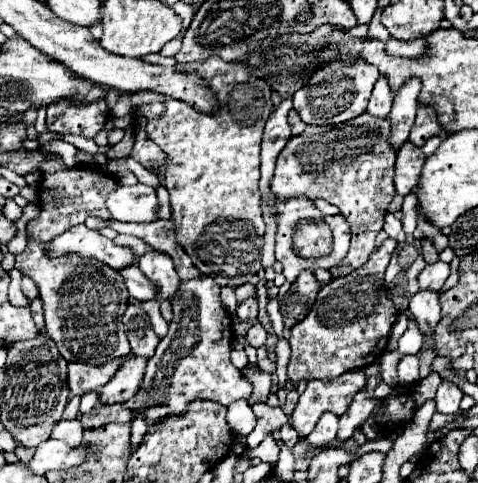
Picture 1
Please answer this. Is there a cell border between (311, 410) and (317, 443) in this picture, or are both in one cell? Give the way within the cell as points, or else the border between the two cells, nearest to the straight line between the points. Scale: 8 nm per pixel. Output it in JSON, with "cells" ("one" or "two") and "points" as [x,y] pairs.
{"cells":"two","points":[[306,438],[314,430],[320,417],[325,412],[333,413],[339,418]]}

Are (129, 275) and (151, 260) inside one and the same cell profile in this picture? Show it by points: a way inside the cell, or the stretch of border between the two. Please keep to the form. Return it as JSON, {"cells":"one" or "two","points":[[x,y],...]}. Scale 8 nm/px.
{"cells":"two","points":[[136,263],[137,266],[140,268],[140,271],[142,271],[142,273],[157,287],[158,299]]}

